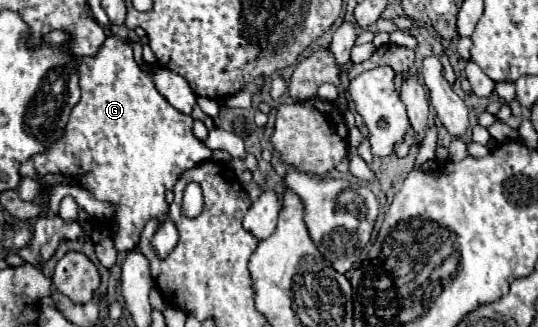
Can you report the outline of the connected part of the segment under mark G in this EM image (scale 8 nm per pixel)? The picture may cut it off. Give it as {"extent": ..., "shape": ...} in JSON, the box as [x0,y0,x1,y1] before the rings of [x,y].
{"extent":[20,35,212,253],"shape":[[[108,35],[94,57],[76,57],[76,63],[80,63],[82,99],[72,109],[64,135],[56,139],[56,143],[52,143],[46,153],[34,155],[32,159],[24,161],[20,165],[20,177],[42,179],[46,175],[62,175],[86,189],[94,199],[110,203],[114,207],[112,223],[116,225],[112,235],[114,249],[118,253],[130,251],[132,247],[136,247],[144,225],[152,217],[164,219],[168,209],[164,193],[174,187],[184,171],[196,167],[202,161],[208,161],[212,157],[212,151],[192,135],[192,117],[176,111],[156,91],[150,75],[136,65],[132,47],[122,39]]]}

